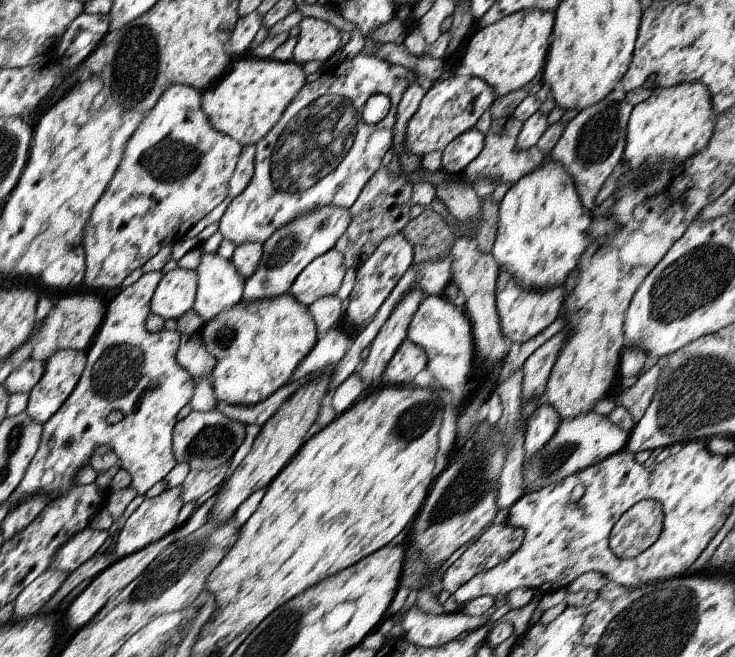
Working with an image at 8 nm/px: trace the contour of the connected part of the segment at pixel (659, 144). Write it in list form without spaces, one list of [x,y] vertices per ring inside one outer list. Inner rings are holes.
[[[700,81],[678,84],[670,88],[652,87],[652,96],[633,107],[626,128],[626,145],[622,164],[628,164],[623,174],[630,170],[641,170],[650,162],[674,162],[684,164],[702,148],[706,148],[717,122],[712,110],[710,92]]]

